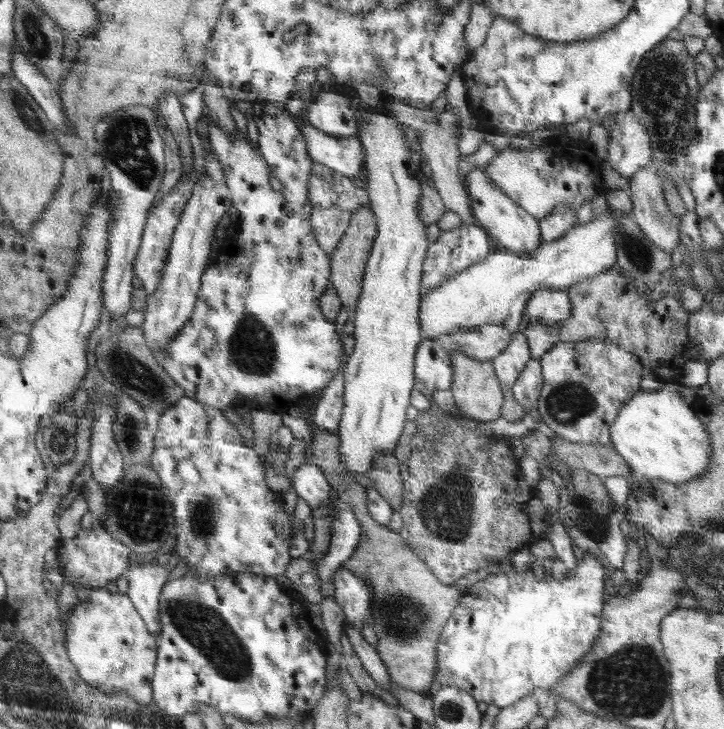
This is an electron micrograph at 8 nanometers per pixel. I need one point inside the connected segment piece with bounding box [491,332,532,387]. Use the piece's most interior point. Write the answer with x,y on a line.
512,361

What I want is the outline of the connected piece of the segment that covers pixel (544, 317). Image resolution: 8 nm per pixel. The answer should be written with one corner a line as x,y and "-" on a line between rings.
542,289
527,301
529,325
559,325
572,314
571,297
565,289

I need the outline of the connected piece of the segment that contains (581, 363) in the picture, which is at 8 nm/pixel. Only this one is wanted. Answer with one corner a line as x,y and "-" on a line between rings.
606,339
563,342
539,359
543,376
536,410
542,422
570,442
614,449
612,424
622,406
640,391
643,365
637,355

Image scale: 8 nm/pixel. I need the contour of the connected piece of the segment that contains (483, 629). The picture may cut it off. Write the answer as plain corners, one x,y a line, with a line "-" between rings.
584,552
583,556
582,559
577,560
576,569
568,571
566,577
560,579
548,576
544,580
536,580
532,570
526,572
511,570
508,573
489,574
486,579
481,579
472,586
466,587
462,602
451,615
446,628
443,629
442,640
438,644
438,673
435,674
434,680
436,684
440,684
442,687
446,685
457,686
471,694
477,701
484,701
488,705
498,706
500,709
510,706
528,695
533,695
532,692
536,688
552,689
567,672
574,669
587,656
587,652
595,644
596,637
598,637
598,632
601,629
600,612
603,612
602,608
604,608
602,592
604,592
604,578
606,576
604,576
604,568
602,568
600,560
594,554

